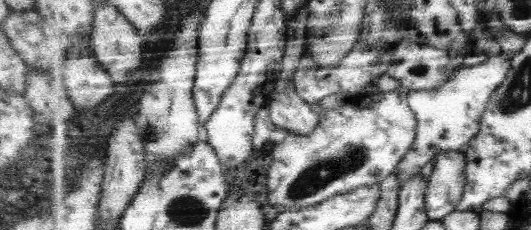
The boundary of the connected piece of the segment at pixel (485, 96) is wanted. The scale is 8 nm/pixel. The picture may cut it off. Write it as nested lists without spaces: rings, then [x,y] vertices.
[[[489,55],[489,59],[475,66],[464,66],[463,69],[456,71],[454,76],[441,87],[435,89],[411,90],[410,104],[415,110],[418,117],[418,136],[414,147],[403,158],[403,162],[399,165],[397,173],[399,173],[399,182],[401,186],[411,182],[413,176],[422,173],[424,167],[431,164],[435,160],[435,156],[443,150],[460,150],[465,149],[468,143],[479,135],[481,131],[481,120],[488,110],[489,102],[493,94],[503,85],[508,78],[512,60],[506,55]]]

